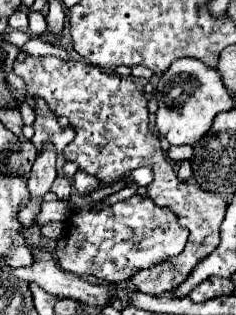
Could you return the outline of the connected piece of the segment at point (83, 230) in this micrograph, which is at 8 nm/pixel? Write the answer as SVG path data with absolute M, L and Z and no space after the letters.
M139 194L97 210L93 204L87 204L69 216L65 224L69 238L65 248L57 248L59 266L77 276L95 276L111 284L125 282L137 270L153 268L167 258L179 256L189 234L179 226L171 208L161 208L151 198Z

